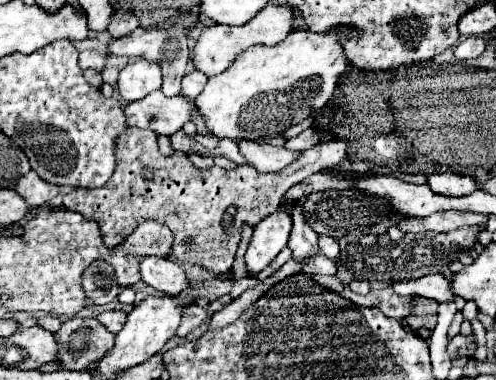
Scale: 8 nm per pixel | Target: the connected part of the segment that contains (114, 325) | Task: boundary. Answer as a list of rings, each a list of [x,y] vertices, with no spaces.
[[[101,311],[97,315],[97,321],[103,327],[107,327],[107,331],[111,331],[111,333],[117,333],[123,327],[125,319],[127,319],[127,315],[123,311]]]

